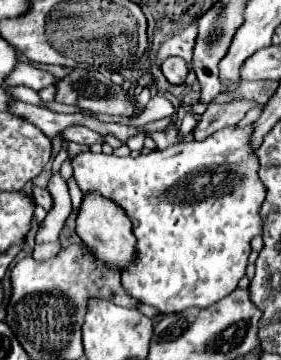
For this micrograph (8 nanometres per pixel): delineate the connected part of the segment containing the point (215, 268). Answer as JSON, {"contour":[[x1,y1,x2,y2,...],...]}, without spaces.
{"contour":[[251,126,239,130,239,128,223,128,219,132,215,132,213,136,205,138,203,142,181,142,181,144,175,144,175,146,169,146,165,150,155,150,151,154,141,154,137,158,117,158,113,154,93,154,93,152,85,152,85,154,79,154,71,160,73,168,75,168,75,180,79,184,79,188,83,190,83,194,87,192,99,192,103,194,105,198,111,198,115,200,131,220,138,222,138,225,133,227,133,233,137,239,136,244,136,259,123,270,125,276,121,276,121,282,125,286,125,290,137,298,139,302,143,304,149,304,149,306,155,306,159,308,161,314,177,314,185,308,191,308,191,306,211,306,215,302,219,302,221,298,225,298,227,294,231,294,235,288,237,288,237,282,245,276,245,266,247,266,247,258,249,258,249,252,251,252,251,238,261,234,261,216,259,216,259,206,265,198,265,188,257,176,257,156,255,156,255,150,251,150,247,146,247,136,251,134]]}

